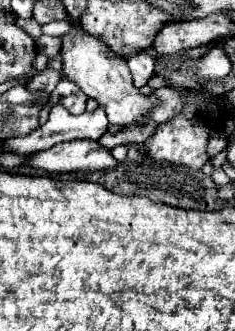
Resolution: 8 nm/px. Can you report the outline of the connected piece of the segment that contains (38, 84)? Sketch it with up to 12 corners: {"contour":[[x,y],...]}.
{"contour":[[47,68],[27,82],[29,90],[53,92],[61,72]]}

